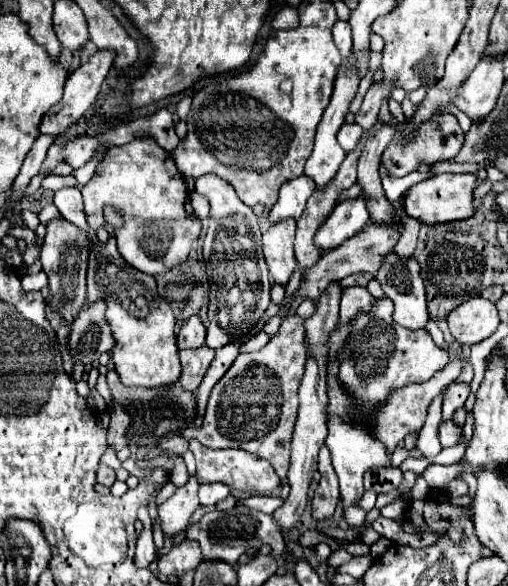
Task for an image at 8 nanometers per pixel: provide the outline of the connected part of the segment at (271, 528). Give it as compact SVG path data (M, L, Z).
M241 503L235 505L233 511L209 511L209 513L205 513L197 523L193 523L187 529L185 539L199 543L203 559L217 559L217 561L225 561L229 565L235 565L243 553L255 551L263 545L271 547L273 557L281 557L285 551L283 531L275 525L271 515L247 509Z

